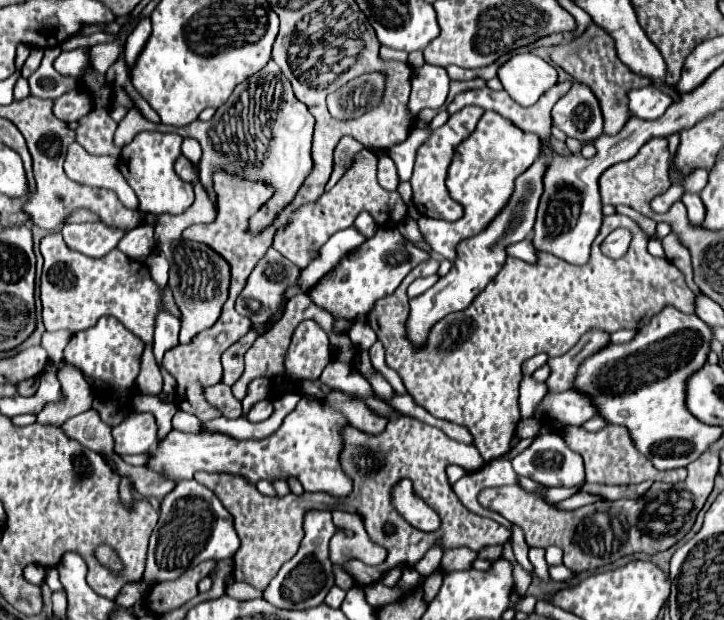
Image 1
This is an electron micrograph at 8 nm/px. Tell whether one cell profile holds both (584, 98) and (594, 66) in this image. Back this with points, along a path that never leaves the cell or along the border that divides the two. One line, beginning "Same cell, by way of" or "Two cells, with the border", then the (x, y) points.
Two cells, with the border (575, 81), (580, 82), (581, 84), (586, 84), (593, 91), (593, 94), (595, 94), (595, 96), (597, 97), (604, 118), (604, 133)

